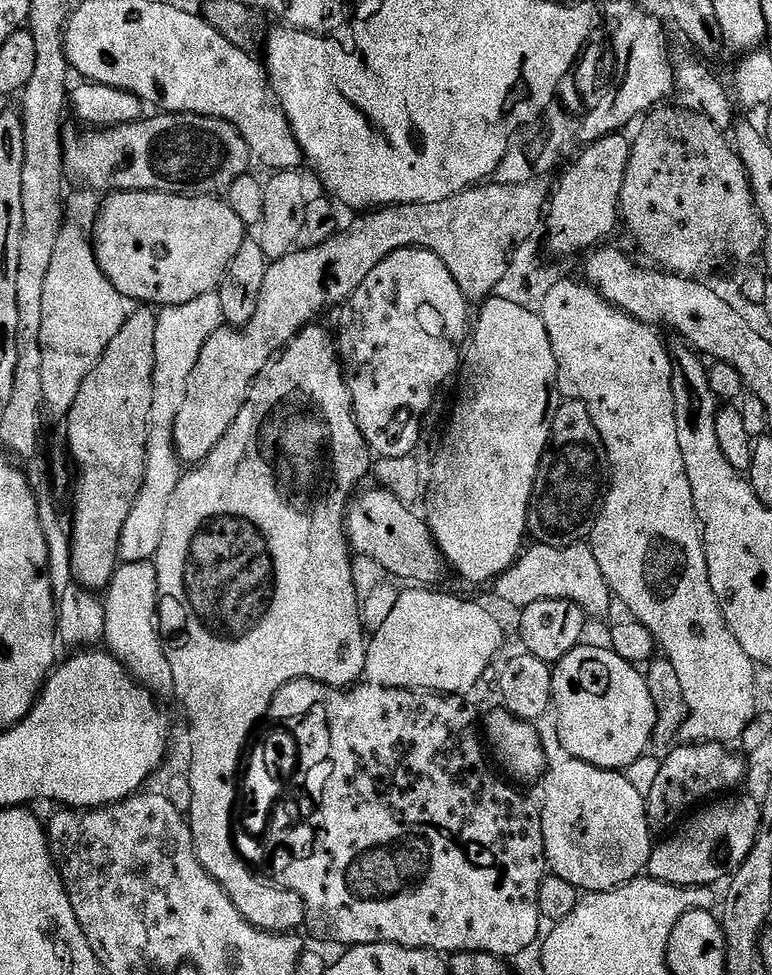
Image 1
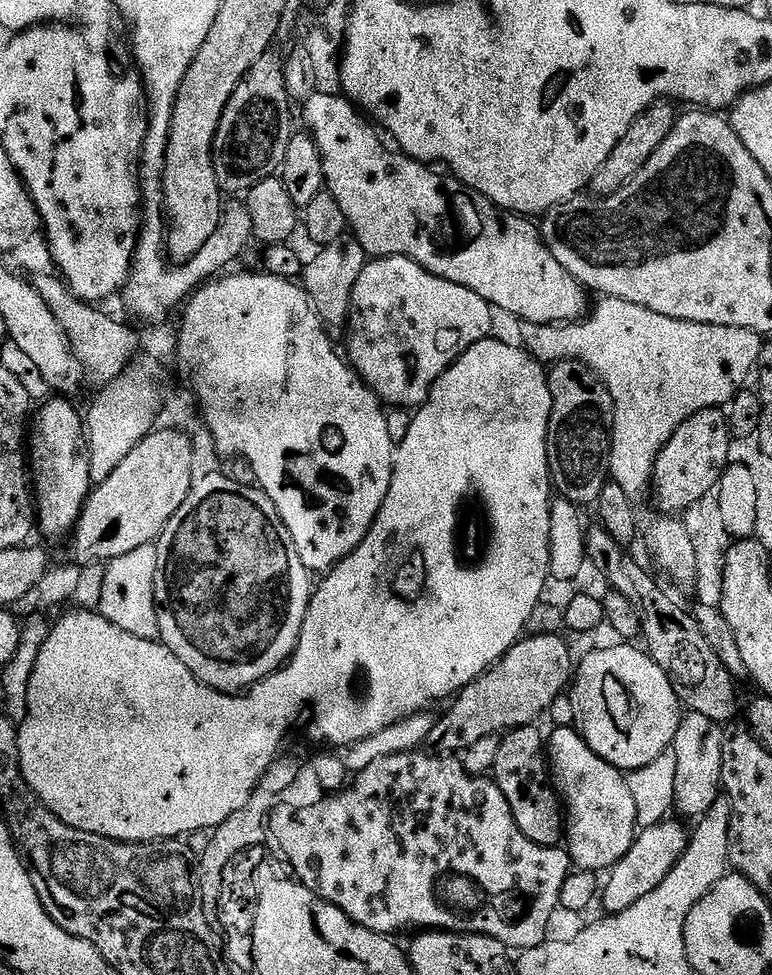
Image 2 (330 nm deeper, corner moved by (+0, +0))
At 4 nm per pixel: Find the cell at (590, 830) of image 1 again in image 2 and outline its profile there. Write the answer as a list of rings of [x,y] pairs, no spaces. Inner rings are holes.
[[[571,725],[562,726],[546,742],[550,772],[564,801],[566,851],[579,871],[609,871],[630,850],[638,834],[637,810],[627,777],[606,763]]]

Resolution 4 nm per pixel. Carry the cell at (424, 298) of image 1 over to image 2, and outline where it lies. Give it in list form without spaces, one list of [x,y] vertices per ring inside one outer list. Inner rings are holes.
[[[381,256],[364,265],[350,298],[348,311],[348,352],[346,359],[364,379],[374,395],[396,410],[415,410],[428,399],[428,391],[436,380],[470,346],[489,335],[494,309],[474,290],[458,286],[446,278],[428,272],[408,256]]]

